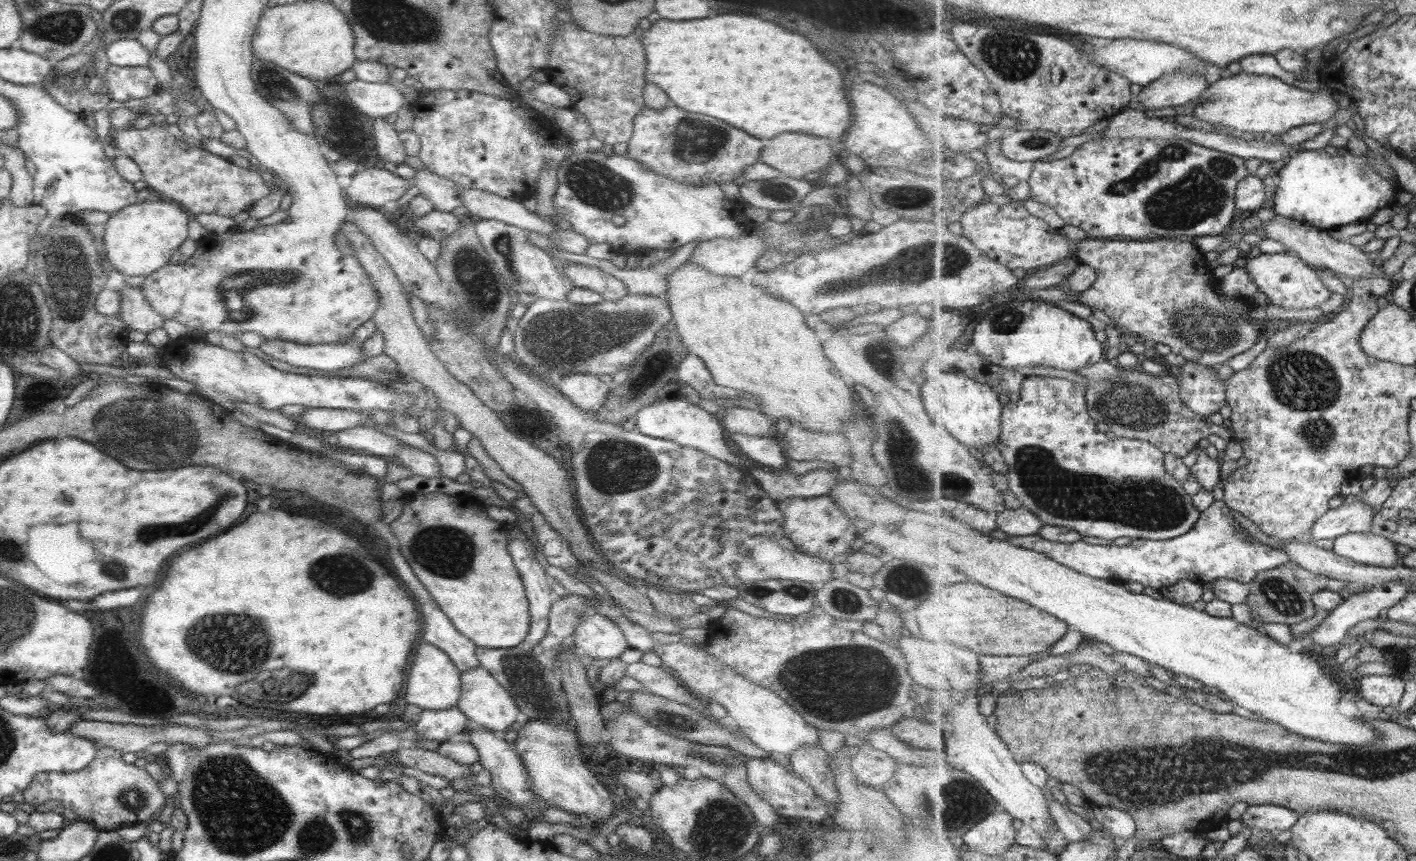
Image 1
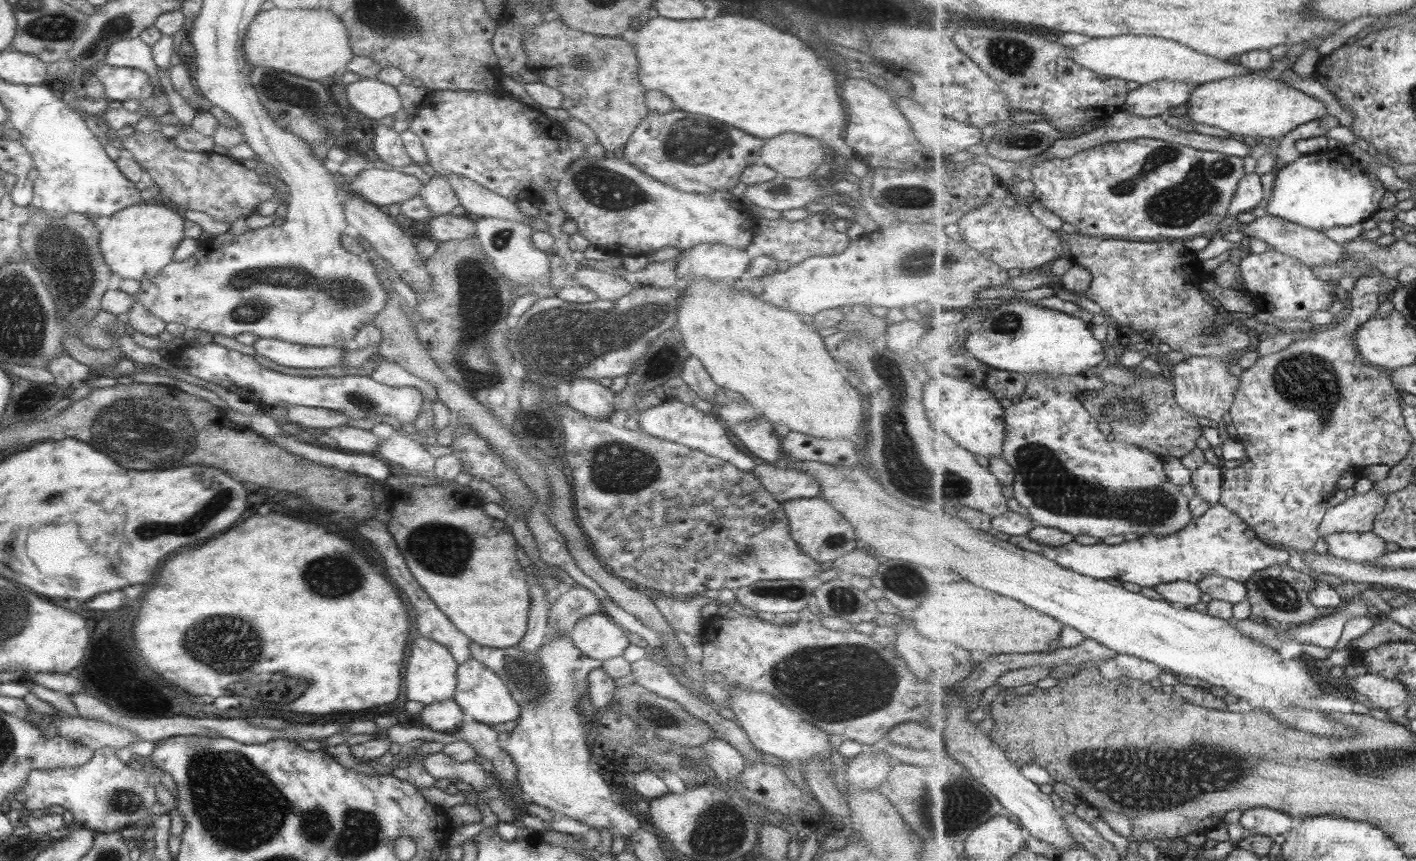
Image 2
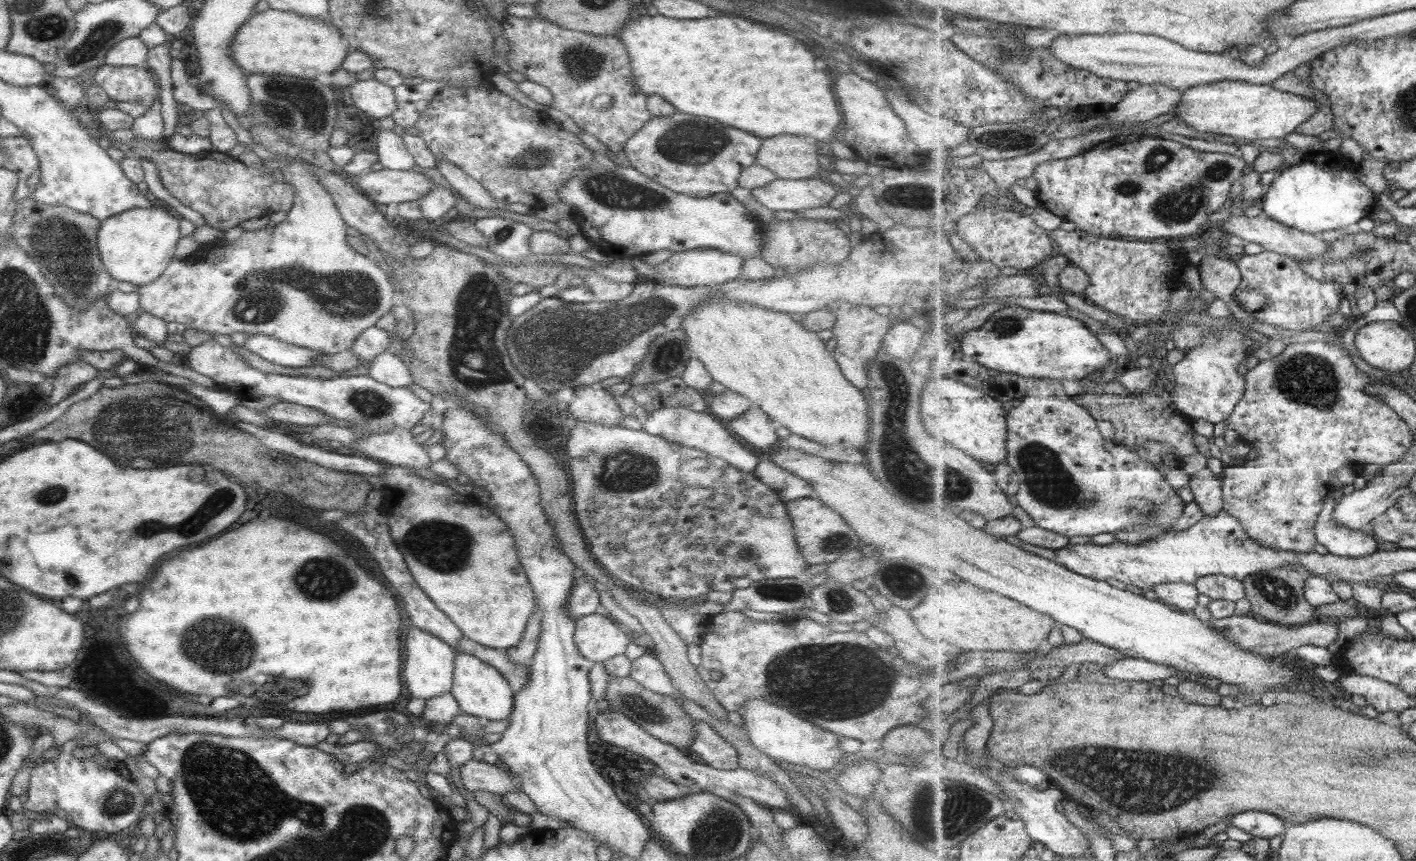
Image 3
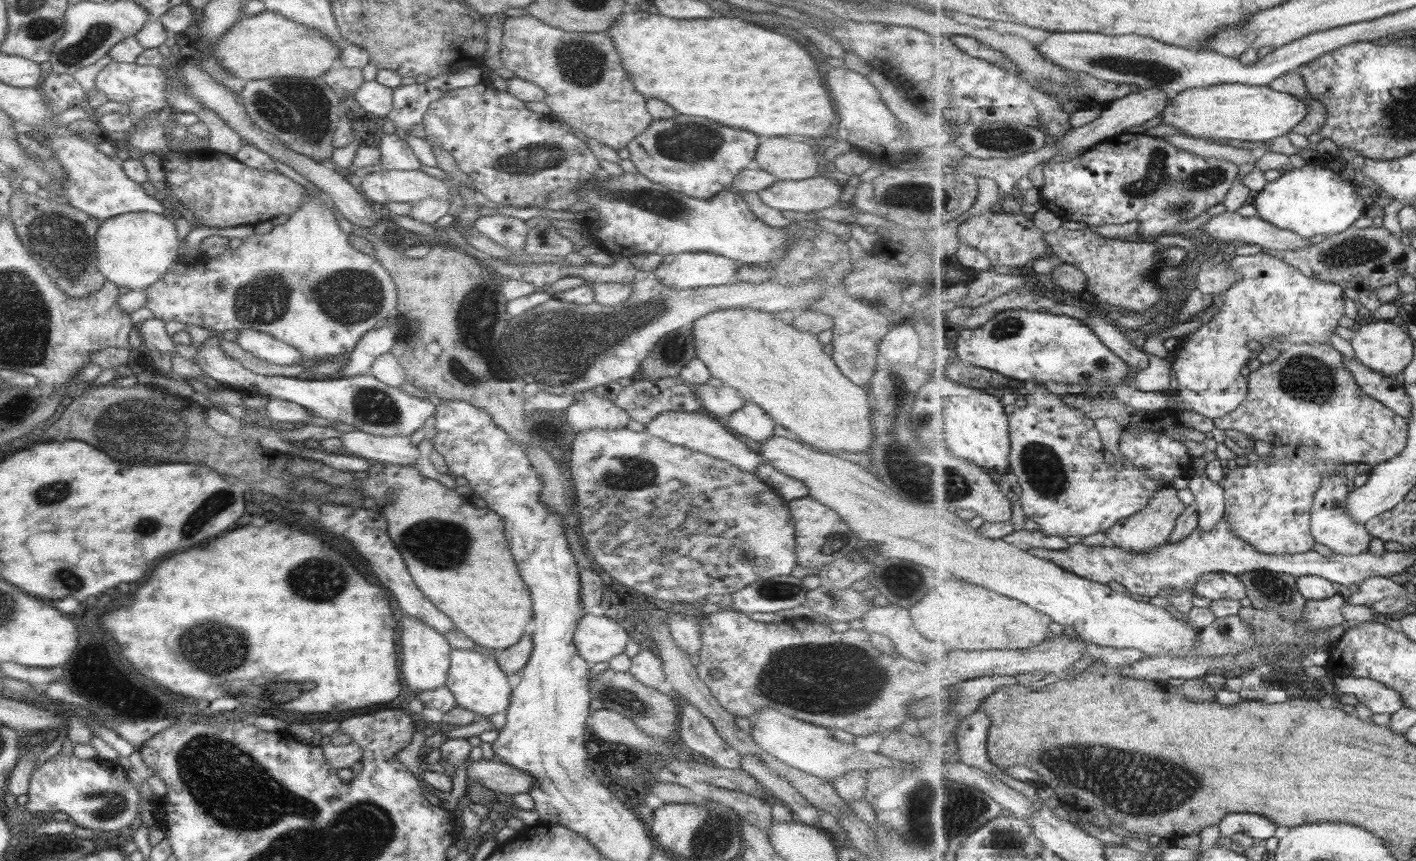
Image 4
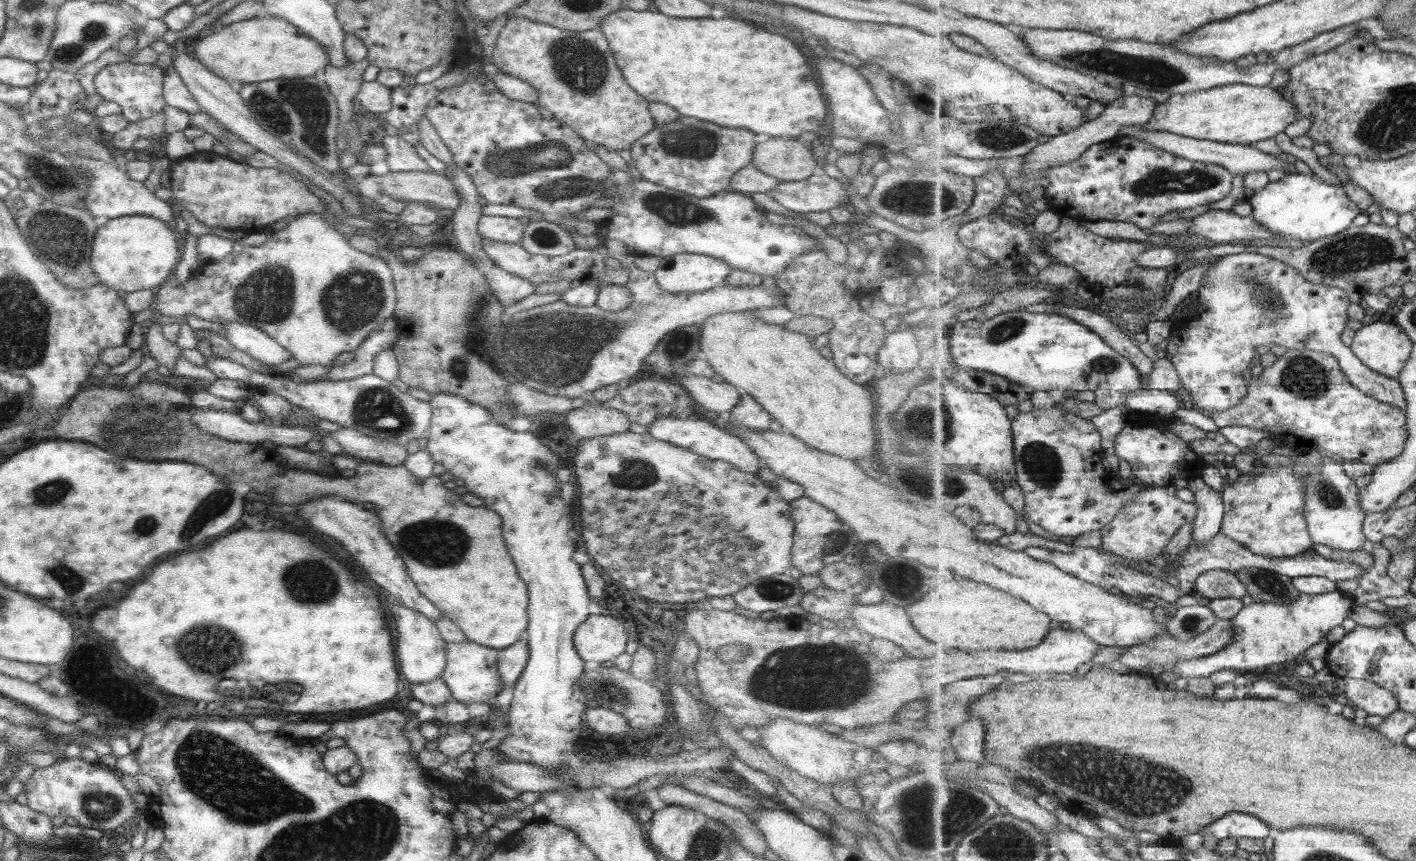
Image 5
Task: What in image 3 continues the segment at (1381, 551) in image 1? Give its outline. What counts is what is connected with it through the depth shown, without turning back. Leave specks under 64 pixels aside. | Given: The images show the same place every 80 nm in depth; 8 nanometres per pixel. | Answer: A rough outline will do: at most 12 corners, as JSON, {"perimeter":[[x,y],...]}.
{"perimeter":[[1337,488],[1315,525],[1330,553],[1363,558],[1379,551],[1373,534],[1334,519]]}

